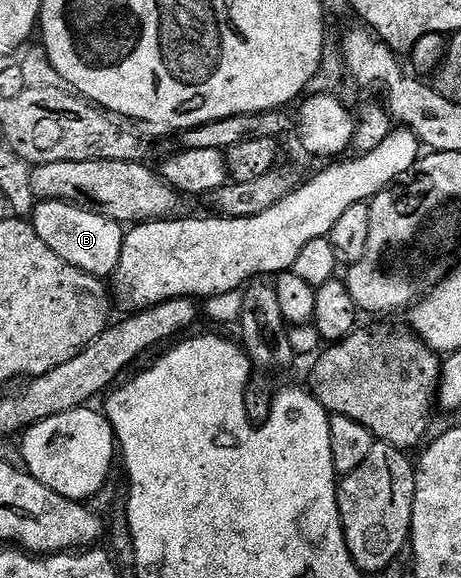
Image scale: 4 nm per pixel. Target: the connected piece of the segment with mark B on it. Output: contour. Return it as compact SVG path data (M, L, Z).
M58 199L38 202L31 216L33 232L48 247L76 271L94 277L112 276L119 265L119 253L123 249L125 231L122 226L95 213L76 207L74 203L64 203Z

